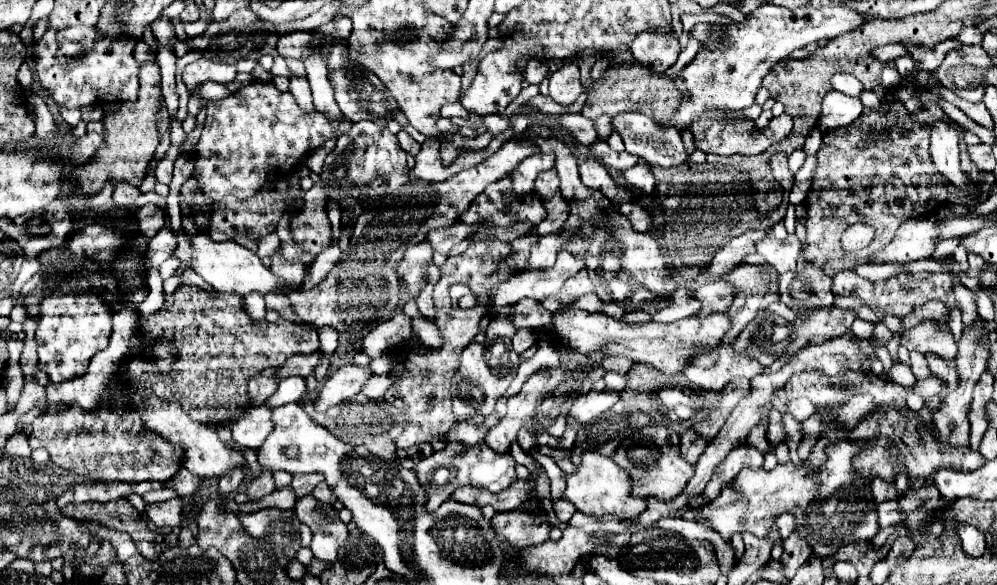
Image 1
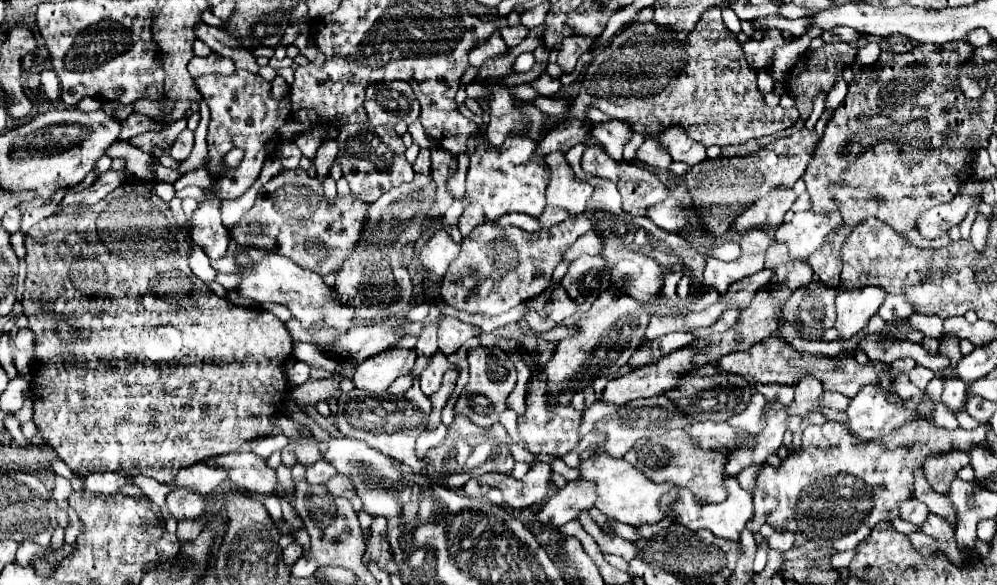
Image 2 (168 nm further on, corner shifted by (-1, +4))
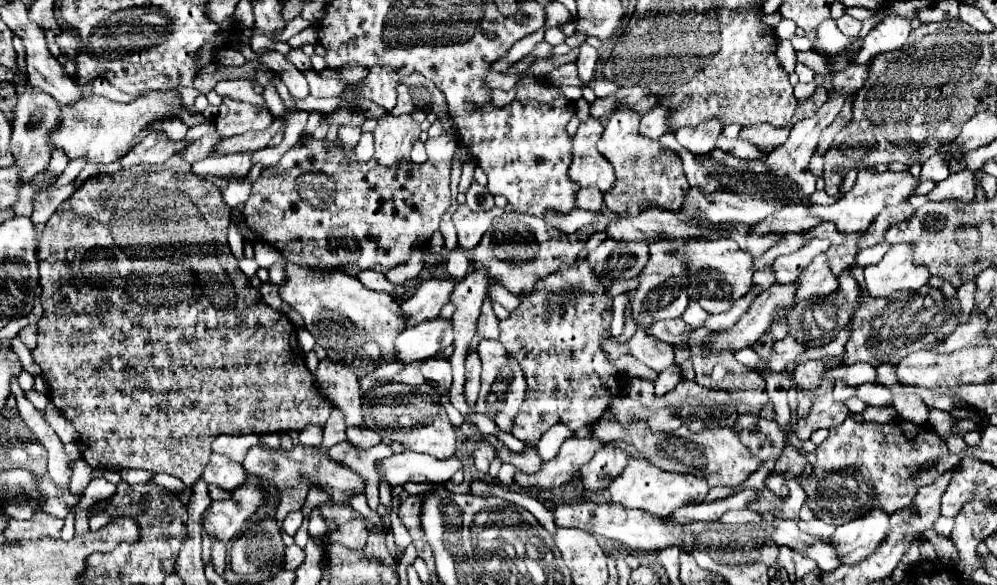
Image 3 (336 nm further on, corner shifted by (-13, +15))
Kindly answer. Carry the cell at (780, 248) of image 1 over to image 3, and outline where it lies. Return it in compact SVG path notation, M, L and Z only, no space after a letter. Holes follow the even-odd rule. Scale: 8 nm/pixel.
M863 169L857 175L855 187L841 201L835 201L833 205L827 205L827 207L815 205L815 207L811 207L811 213L819 215L823 221L833 221L841 233L865 231L875 221L875 217L881 213L883 207L895 207L895 205L907 201L911 195L915 195L919 183L921 183L921 177L915 177L909 171L869 173L869 171Z

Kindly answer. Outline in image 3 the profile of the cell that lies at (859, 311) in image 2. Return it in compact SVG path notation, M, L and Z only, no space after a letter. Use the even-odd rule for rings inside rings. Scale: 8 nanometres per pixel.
M899 243L877 263L865 267L865 283L871 297L891 297L899 291L915 293L929 281L929 269L913 261L915 245Z

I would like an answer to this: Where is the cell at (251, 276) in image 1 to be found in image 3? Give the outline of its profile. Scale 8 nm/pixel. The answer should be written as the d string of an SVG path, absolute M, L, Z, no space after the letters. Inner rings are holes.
M287 263L289 271L289 281L279 287L281 299L287 301L305 321L305 329L315 337L315 341L327 351L327 357L335 363L343 365L355 365L355 367L367 367L367 365L381 365L381 363L395 363L397 353L395 353L395 339L397 335L405 329L407 319L401 313L401 305L383 291L371 291L359 283L359 279L349 277L345 273L333 273L333 275L323 275L315 277L313 271Z

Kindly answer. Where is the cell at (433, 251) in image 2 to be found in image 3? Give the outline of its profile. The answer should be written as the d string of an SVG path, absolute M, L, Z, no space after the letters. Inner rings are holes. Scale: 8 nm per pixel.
M459 205L457 211L453 213L453 223L457 227L457 235L459 235L459 245L463 249L475 249L481 241L481 237L489 231L491 221L495 217L503 215L503 209L493 207L491 211L471 211L469 205Z

